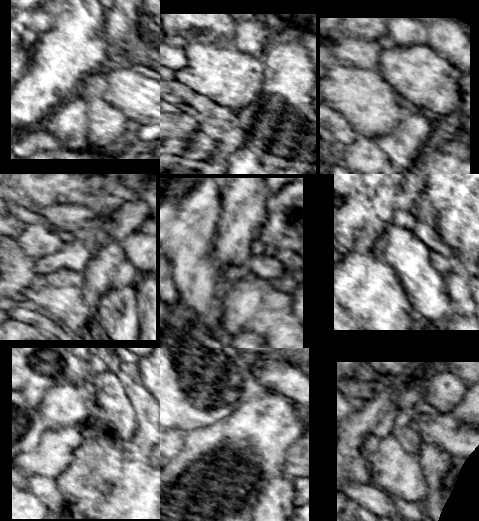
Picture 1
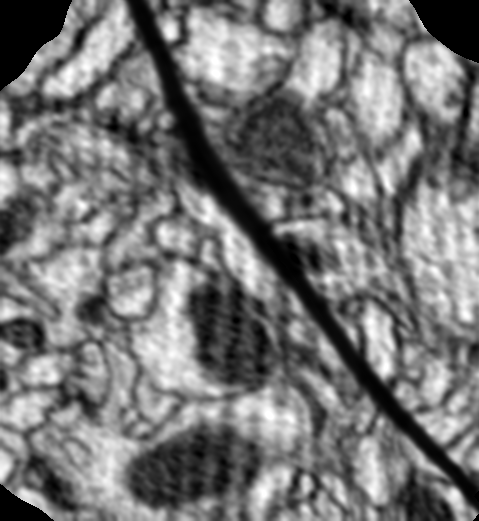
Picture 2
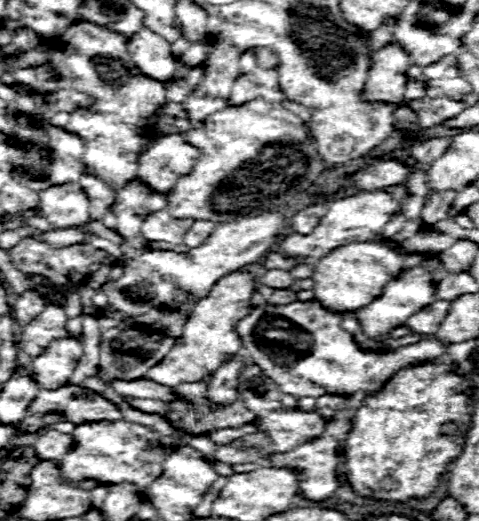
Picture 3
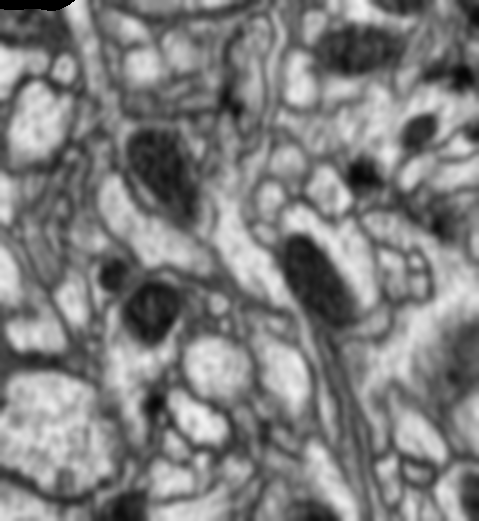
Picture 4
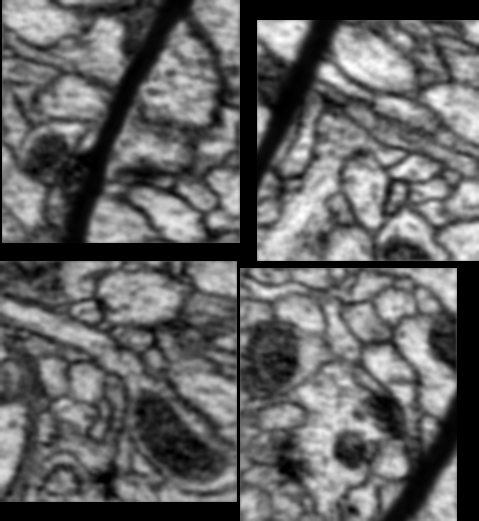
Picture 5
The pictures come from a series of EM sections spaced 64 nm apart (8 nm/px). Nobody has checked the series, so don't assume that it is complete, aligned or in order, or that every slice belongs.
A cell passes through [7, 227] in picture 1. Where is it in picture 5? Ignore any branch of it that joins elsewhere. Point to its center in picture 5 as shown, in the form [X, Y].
[249, 311]

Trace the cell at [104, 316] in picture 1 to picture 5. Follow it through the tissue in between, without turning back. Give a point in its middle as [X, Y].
[383, 362]

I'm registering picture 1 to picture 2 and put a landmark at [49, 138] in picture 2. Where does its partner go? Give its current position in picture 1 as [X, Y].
[0, 184]

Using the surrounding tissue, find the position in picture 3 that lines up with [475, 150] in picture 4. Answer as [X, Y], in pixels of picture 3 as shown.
[134, 7]

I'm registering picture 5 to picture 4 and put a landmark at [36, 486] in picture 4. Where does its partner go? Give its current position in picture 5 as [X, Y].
[197, 38]

